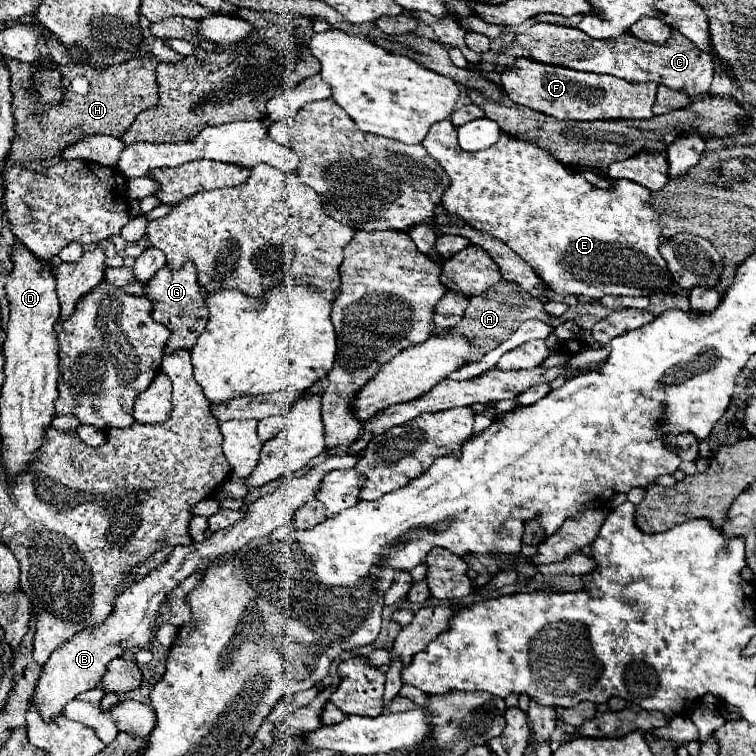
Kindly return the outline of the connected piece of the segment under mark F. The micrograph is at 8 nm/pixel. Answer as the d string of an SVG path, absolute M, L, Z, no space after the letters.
M517 57L513 67L505 67L501 73L501 81L511 101L553 115L557 119L577 121L649 119L653 115L651 105L659 87L655 83L631 83L613 75L575 71L561 65L541 63L529 57Z

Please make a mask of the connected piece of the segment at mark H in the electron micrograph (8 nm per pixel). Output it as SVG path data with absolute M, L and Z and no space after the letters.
M151 53L141 59L125 61L123 65L111 65L107 69L93 69L87 63L75 63L63 67L63 85L67 93L67 103L63 105L43 105L37 95L29 91L29 81L33 77L33 67L29 63L21 63L15 59L7 61L11 73L11 93L13 93L13 113L17 119L13 149L9 151L9 159L17 163L49 159L59 155L67 145L81 141L87 135L111 135L121 137L131 121L147 109L153 109L159 101L157 89L157 57Z

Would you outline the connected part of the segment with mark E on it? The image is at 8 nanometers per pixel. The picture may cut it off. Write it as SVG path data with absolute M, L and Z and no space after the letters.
M443 121L429 129L421 145L445 169L449 177L449 187L441 199L449 217L453 221L465 221L469 227L501 239L559 295L583 295L589 299L601 299L605 295L659 299L669 295L671 287L675 287L675 281L679 287L691 289L695 285L717 285L721 277L721 257L707 239L691 233L677 233L669 237L667 243L659 245L661 227L657 215L647 207L651 199L649 191L635 181L613 179L609 189L597 191L577 171L567 169L545 149L523 143L505 133L491 149L467 153L457 145L455 125L443 125Z

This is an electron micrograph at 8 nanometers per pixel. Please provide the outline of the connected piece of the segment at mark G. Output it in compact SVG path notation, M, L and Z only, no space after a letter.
M191 261L183 263L179 269L165 265L149 281L147 297L151 301L155 301L155 309L153 309L155 321L159 321L171 329L171 337L163 351L169 353L175 349L191 349L195 345L199 333L203 333L205 323L207 323L207 309L203 303L203 287L197 283L195 265Z

